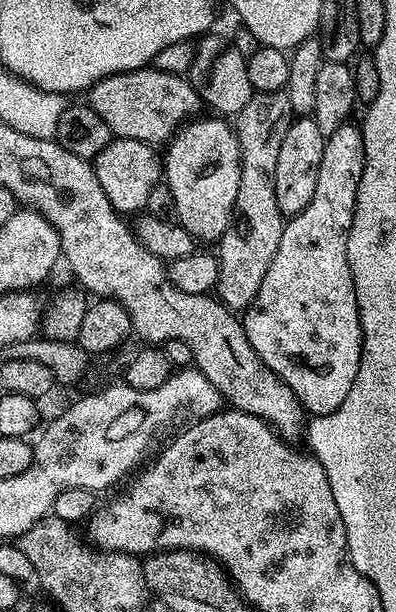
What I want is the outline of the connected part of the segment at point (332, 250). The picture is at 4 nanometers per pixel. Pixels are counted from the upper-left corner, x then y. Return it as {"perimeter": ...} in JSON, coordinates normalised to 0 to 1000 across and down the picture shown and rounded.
{"perimeter":[[[886,198],[866,201],[861,211],[823,222],[790,328],[780,328],[760,348],[732,353],[717,363],[710,400],[699,413],[689,413],[689,428],[669,444],[669,459],[659,459],[649,485],[609,521],[629,564],[639,564],[649,583],[659,583],[659,590],[669,590],[669,596],[707,613],[730,636],[740,636],[768,673],[785,681],[841,675],[841,668],[871,655],[881,636],[891,636],[902,596],[912,596],[917,539],[891,446],[881,440],[876,389],[891,368],[902,302],[912,302],[912,283],[922,276],[922,237],[914,212],[891,203]]]}

